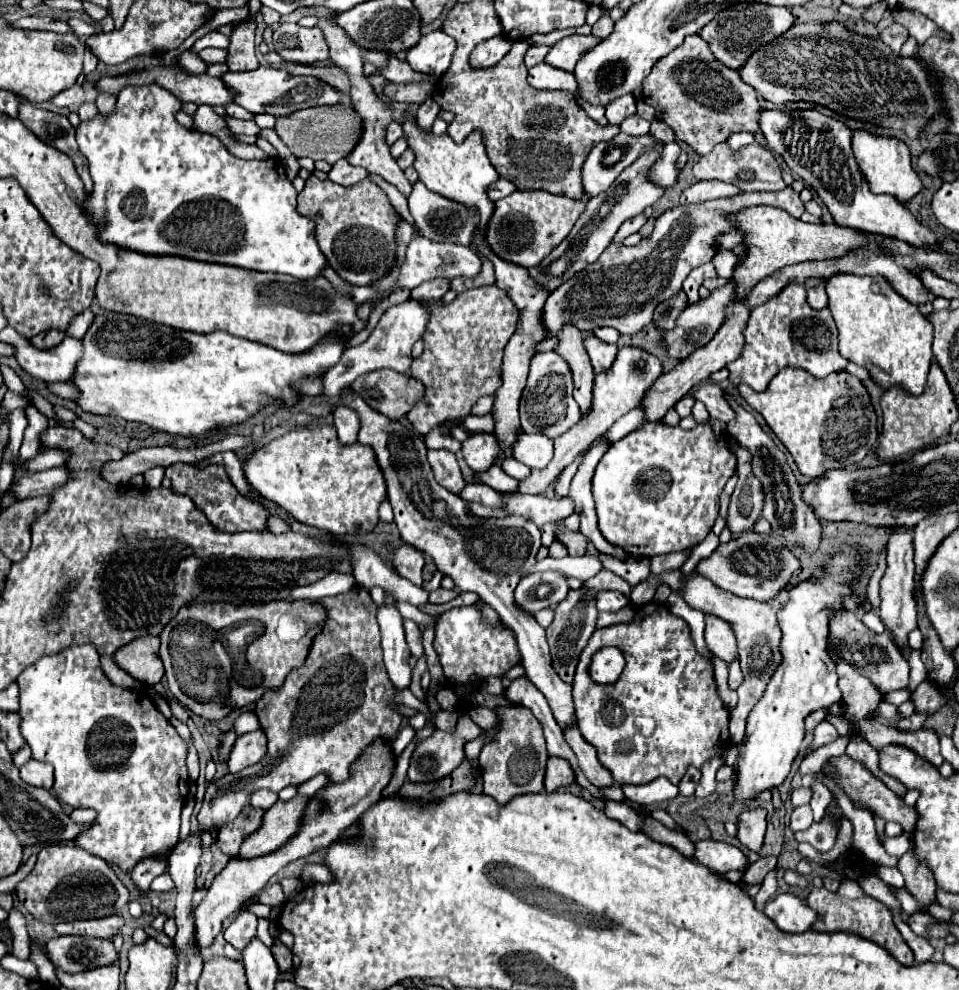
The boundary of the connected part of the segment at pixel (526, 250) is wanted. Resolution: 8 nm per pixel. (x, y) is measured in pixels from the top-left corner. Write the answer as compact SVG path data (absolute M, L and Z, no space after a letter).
M514 191L512 195L496 201L496 211L488 221L486 243L496 255L500 255L500 259L508 263L516 263L526 269L536 267L570 233L588 199L590 195L574 201L564 195L552 195L546 191Z

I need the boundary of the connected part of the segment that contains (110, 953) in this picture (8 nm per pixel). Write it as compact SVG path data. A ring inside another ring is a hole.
M58 937L48 941L48 955L54 965L68 973L96 969L118 961L118 951L110 939Z

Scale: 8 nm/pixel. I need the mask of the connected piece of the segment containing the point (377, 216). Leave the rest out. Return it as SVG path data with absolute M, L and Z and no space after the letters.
M310 177L306 181L306 187L302 193L298 193L298 213L312 219L316 223L316 241L320 251L324 253L328 265L346 281L356 287L368 287L368 283L374 283L380 279L380 275L388 273L388 267L396 263L396 209L390 205L388 195L370 179L360 181L352 189L346 189L342 185L332 183L330 179L320 181L318 177Z

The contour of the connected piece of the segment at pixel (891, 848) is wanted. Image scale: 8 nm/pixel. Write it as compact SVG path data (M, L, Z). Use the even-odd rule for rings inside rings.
M903 832L898 837L888 838L883 841L883 846L889 855L895 855L901 857L906 853L913 845L913 834Z

